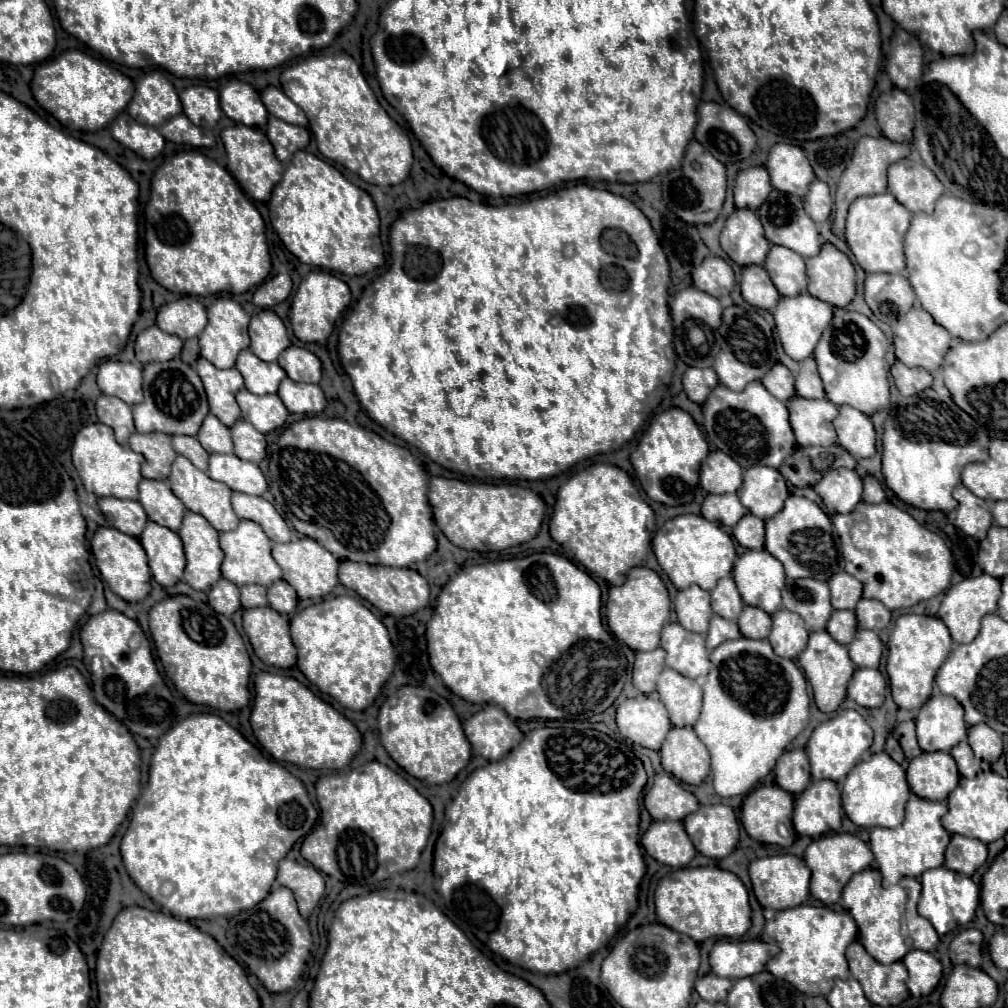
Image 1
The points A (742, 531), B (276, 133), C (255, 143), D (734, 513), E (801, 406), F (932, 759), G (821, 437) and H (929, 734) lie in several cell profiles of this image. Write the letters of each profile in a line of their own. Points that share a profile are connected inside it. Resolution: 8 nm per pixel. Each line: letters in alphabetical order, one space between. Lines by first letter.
A
B
C
D
E G
F
H

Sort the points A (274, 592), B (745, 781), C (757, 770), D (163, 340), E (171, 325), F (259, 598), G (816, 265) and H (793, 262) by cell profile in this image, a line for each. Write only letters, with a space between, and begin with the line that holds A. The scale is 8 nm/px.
A
B C
D
E
F
G
H

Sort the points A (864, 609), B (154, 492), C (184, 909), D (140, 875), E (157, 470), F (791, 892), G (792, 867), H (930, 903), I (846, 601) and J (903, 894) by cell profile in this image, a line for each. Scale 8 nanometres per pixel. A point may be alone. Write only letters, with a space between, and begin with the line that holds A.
A
B
C D
E
F G
H
I
J

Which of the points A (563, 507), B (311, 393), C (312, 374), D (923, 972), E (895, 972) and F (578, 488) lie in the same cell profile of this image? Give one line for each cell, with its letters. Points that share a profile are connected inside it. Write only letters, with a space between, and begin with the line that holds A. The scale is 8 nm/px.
A F
B
C
D
E

